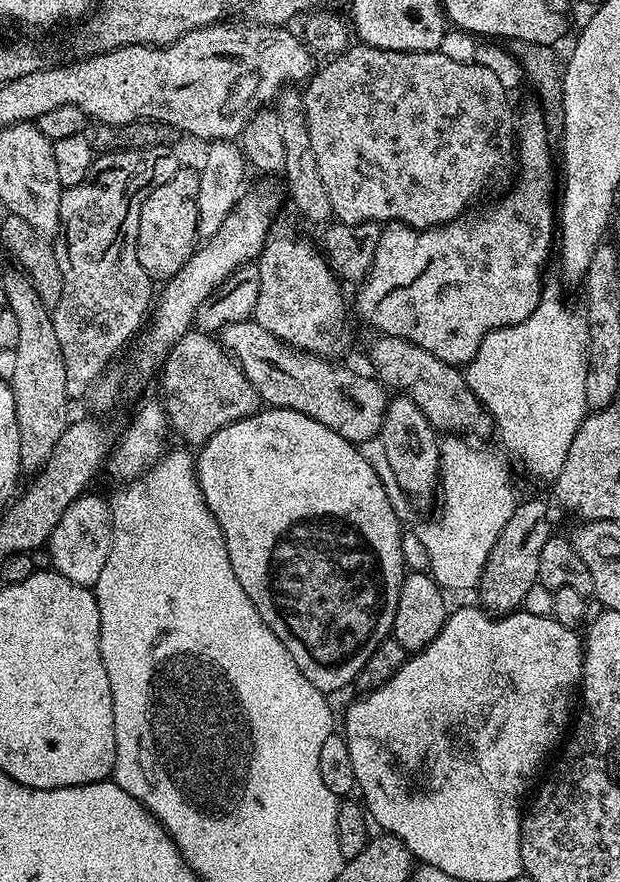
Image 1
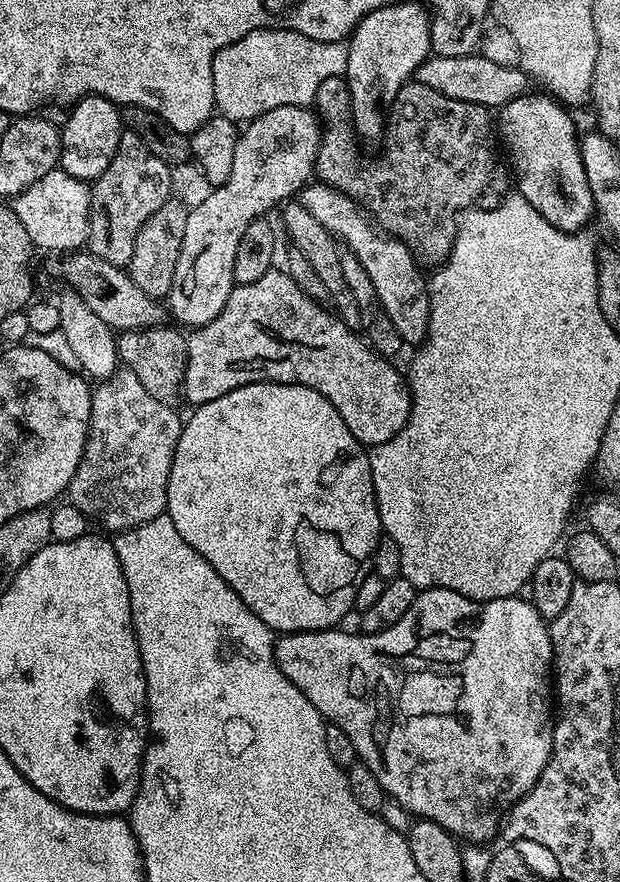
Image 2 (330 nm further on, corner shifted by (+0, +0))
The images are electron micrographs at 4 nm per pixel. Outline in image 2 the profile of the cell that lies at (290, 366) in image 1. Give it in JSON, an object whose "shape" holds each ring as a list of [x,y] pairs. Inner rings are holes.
{"shape":[[[87,250],[73,251],[61,260],[64,261],[60,264],[60,276],[68,283],[65,285],[75,290],[82,302],[86,302],[86,306],[90,306],[90,310],[94,310],[94,314],[98,314],[98,318],[102,318],[102,322],[106,322],[117,333],[133,332],[139,328],[159,328],[165,323],[165,305],[157,297],[142,294],[125,269]]]}

